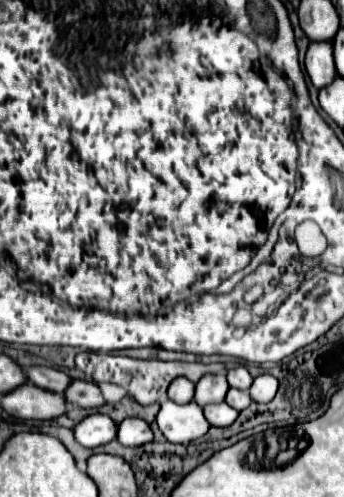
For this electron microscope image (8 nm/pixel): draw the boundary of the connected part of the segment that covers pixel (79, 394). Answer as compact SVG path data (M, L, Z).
M72 380L70 386L64 390L64 398L68 406L80 406L80 408L96 408L104 404L98 384L84 380Z

